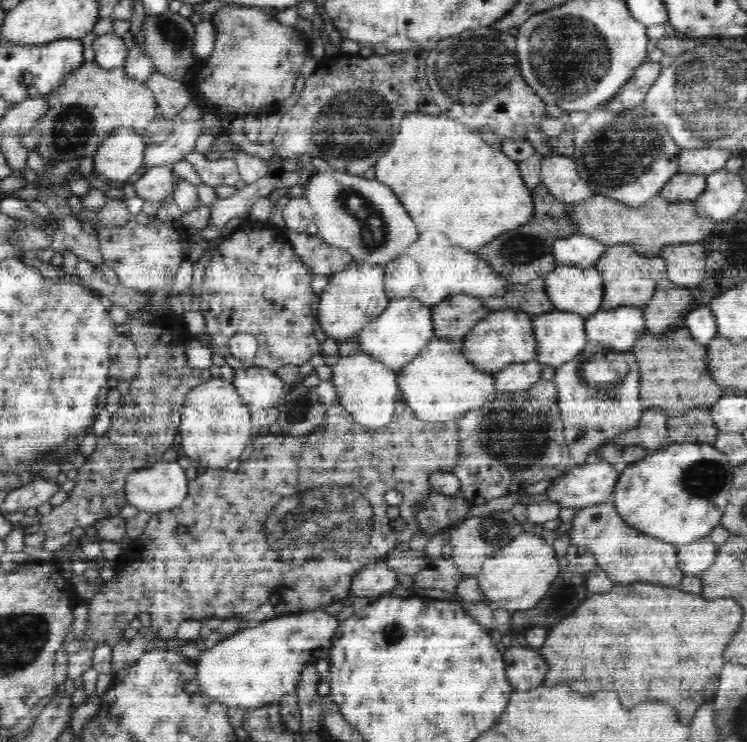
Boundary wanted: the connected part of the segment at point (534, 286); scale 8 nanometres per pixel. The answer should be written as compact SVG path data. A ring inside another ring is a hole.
M535 278L522 284L512 284L510 288L514 288L514 290L508 290L510 294L485 297L486 307L491 312L512 309L526 312L526 315L533 317L555 310L549 295L546 294L545 282L542 278Z

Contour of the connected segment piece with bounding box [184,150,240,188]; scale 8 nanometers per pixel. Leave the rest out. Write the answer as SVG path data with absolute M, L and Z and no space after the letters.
M192 151L184 156L197 170L202 183L216 188L219 186L235 186L240 182L240 174L236 162L232 158L210 161L205 153Z

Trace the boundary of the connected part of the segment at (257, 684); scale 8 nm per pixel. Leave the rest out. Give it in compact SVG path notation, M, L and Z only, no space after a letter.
M324 610L304 612L296 616L282 616L264 619L256 627L241 629L218 642L212 648L201 648L196 661L200 692L205 692L210 699L217 700L229 708L260 709L279 703L286 694L296 692L296 684L304 666L316 665L318 660L329 656L330 642L338 628L338 620L328 616Z

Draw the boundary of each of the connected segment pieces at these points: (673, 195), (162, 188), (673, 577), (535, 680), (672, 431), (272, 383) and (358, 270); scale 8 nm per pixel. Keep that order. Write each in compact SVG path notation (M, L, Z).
M677 173L659 194L669 202L684 203L700 197L708 185L707 176L693 173Z
M169 164L164 166L154 166L134 184L134 192L138 197L146 202L161 202L172 195L174 185L172 185L172 173Z
M611 501L595 503L576 511L571 520L572 528L568 531L571 544L578 549L588 549L595 556L599 569L604 571L612 582L652 582L662 586L678 586L685 576L676 560L676 545L662 542L644 531L630 526L618 514L617 507Z
M511 646L503 654L506 678L515 691L539 687L546 674L546 662L532 647Z
M708 407L696 408L682 417L669 417L666 421L669 436L675 443L704 442L714 444L719 430L708 413Z
M258 366L238 368L232 383L241 395L242 402L256 408L272 406L272 402L280 398L282 388L287 388L274 372Z
M350 263L344 270L329 276L328 284L321 292L318 305L318 323L328 338L340 344L355 336L388 306L390 299L385 295L385 267L376 263Z

